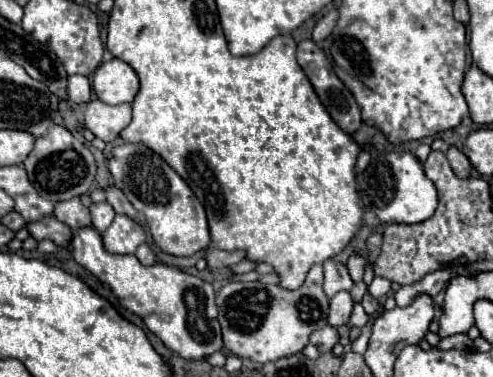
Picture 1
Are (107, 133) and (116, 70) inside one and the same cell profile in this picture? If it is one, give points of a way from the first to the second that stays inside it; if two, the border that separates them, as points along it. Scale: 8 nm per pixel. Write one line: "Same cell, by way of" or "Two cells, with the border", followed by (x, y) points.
Two cells, with the border (94, 97), (100, 99), (100, 101), (104, 101), (104, 103), (108, 103), (108, 105), (121, 105), (124, 103), (131, 104)

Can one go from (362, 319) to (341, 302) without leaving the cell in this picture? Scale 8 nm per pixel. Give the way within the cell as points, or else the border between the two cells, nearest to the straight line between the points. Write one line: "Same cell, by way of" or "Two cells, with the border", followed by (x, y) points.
Two cells, with the border (347, 325), (348, 321), (350, 320), (353, 311), (353, 306), (355, 303)

